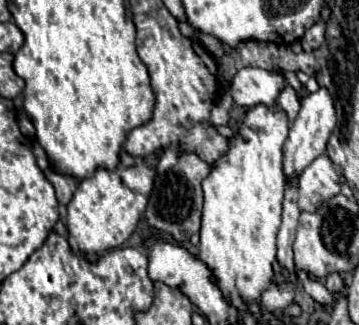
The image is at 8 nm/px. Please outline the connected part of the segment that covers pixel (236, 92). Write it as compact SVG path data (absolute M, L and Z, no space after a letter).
M245 66L237 70L229 86L231 96L239 106L255 106L257 102L273 106L281 88L283 76L279 72L267 72L255 66Z

